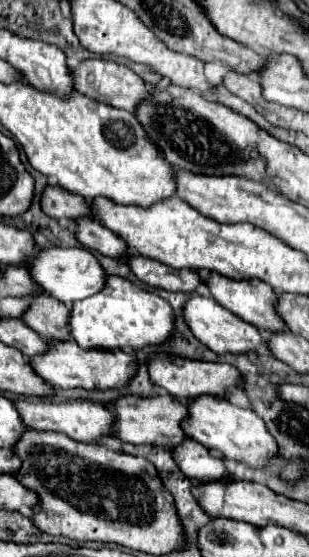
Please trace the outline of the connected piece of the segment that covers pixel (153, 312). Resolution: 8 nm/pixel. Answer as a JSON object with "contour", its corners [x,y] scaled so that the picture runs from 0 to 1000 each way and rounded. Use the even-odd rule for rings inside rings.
{"contour":[[[350,496],[330,524],[239,542],[227,592],[233,607],[265,625],[460,628],[472,621],[524,621],[563,610],[563,557],[544,539],[453,521],[434,506],[388,496]]]}

